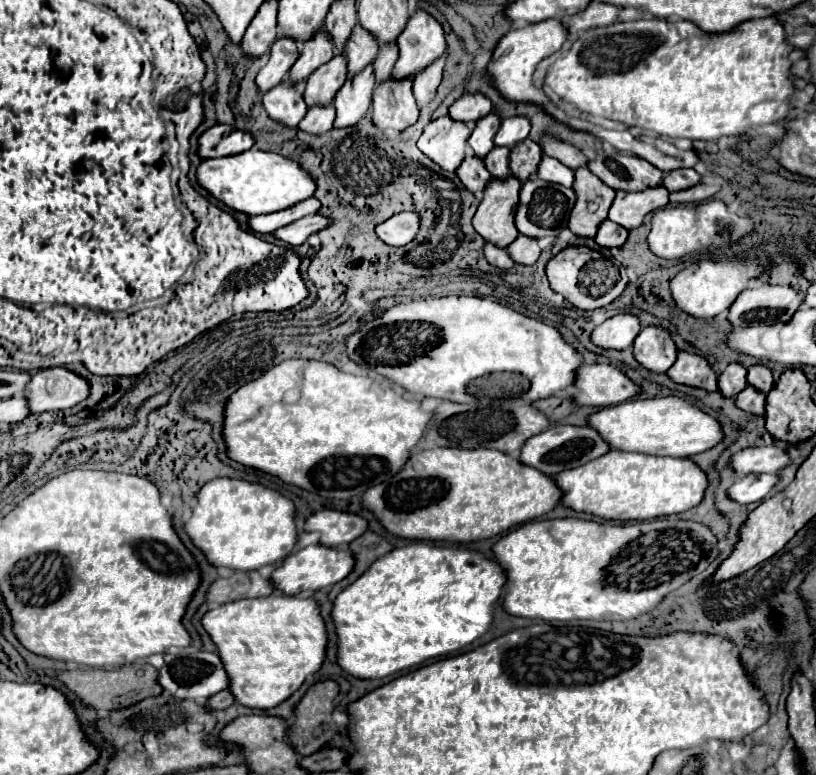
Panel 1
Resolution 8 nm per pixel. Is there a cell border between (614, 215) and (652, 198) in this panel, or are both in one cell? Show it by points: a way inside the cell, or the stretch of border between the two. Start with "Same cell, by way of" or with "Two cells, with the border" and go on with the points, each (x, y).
Same cell, by way of (615, 213)

